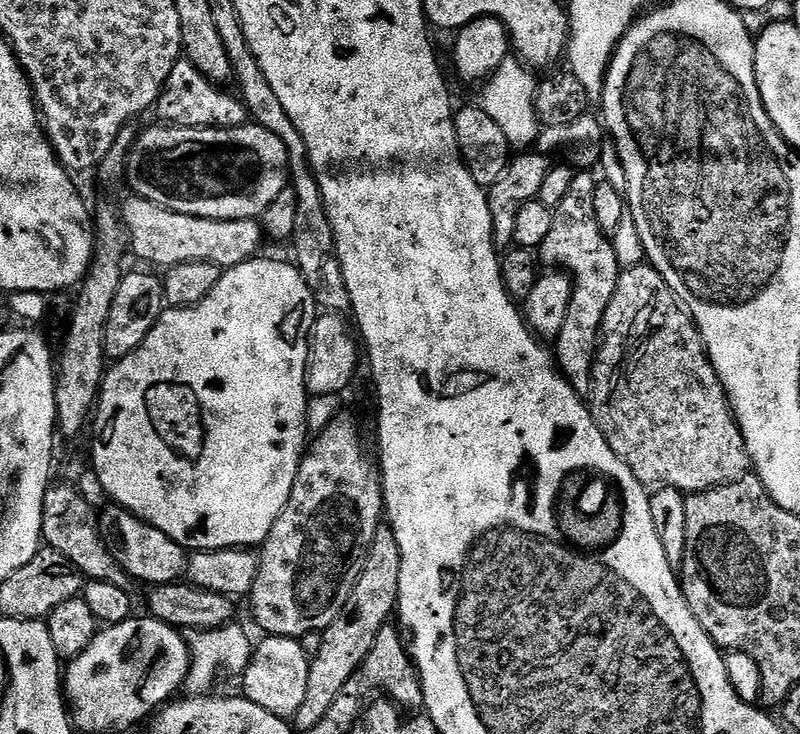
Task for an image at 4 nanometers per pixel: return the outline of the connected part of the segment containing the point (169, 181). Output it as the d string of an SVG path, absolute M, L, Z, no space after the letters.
M163 122L157 123L157 125L157 128L148 128L144 133L141 131L137 135L132 144L132 149L128 151L126 180L127 183L132 183L131 191L135 195L146 198L166 210L178 214L190 214L198 218L210 218L211 220L256 220L263 217L265 210L270 206L270 202L274 202L274 198L278 198L278 194L282 194L282 190L289 187L290 173L286 146L282 142L282 138L270 134L270 130L266 130L261 124L249 122L237 128L178 128Z

